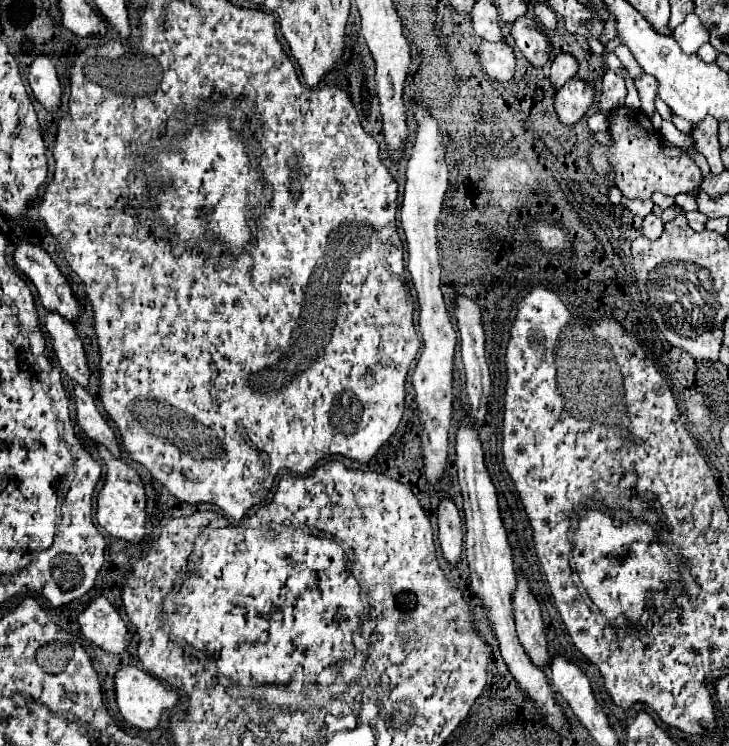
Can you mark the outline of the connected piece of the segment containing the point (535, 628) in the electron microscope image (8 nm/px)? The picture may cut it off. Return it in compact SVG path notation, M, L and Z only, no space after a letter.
M516 572L518 586L512 594L512 606L514 606L514 620L520 644L526 652L526 656L534 662L538 668L550 666L550 652L548 652L548 640L546 640L546 628L540 616L540 606L530 592L528 580L522 572Z

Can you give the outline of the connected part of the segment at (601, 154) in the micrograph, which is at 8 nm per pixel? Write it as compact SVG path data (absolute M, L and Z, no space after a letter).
M618 106L608 114L608 132L612 136L612 146L604 146L600 142L592 144L588 150L588 162L600 178L612 182L626 198L650 198L654 192L662 192L666 196L676 196L688 192L700 182L700 168L688 156L664 156L660 134L652 128L652 122L644 112L632 110L626 106Z

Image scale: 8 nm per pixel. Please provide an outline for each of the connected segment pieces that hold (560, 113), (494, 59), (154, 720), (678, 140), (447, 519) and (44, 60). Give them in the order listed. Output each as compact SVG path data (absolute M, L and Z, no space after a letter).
M572 78L554 96L554 110L562 124L576 124L594 104L594 90L588 82Z
M482 42L478 54L486 74L492 80L508 82L514 76L516 58L512 48L506 42Z
M120 666L116 672L116 700L120 714L126 722L140 730L156 730L160 726L162 714L176 708L180 704L180 694L170 686L164 686L160 680L152 678L150 674L142 672L136 666Z
M663 120L661 133L665 136L666 140L677 145L692 147L694 140L689 134L679 131L671 121Z
M444 498L438 508L438 540L444 558L450 564L458 564L462 560L462 544L464 544L464 534L462 534L462 520L458 514L456 504L450 498Z
M38 56L30 66L30 88L34 98L46 108L46 112L56 112L60 108L62 88L58 82L56 68L48 56Z

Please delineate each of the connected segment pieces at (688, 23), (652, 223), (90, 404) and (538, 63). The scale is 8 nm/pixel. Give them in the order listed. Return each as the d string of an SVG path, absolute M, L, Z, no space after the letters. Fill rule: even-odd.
M690 14L673 31L673 35L686 54L696 53L704 42L708 42L708 30L700 24L700 20L694 14Z
M648 214L648 216L644 218L642 232L644 232L644 234L650 238L650 240L656 240L656 238L660 238L662 230L664 230L664 222L660 220L660 216L656 216L656 214Z
M76 386L74 394L76 394L76 420L78 420L80 428L86 432L86 436L90 440L106 446L116 458L120 458L122 448L116 440L116 434L108 426L108 422L102 418L102 414L98 412L98 408L94 404L94 398L80 386ZM112 440L114 440L114 448L112 448Z
M522 16L512 24L510 30L512 38L516 40L516 46L524 54L524 58L534 66L542 68L550 60L550 42L540 32L540 26L534 18Z

